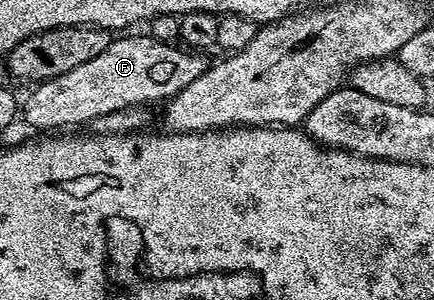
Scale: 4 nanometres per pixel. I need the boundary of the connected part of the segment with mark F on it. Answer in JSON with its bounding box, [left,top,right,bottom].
[21,33,208,127]

